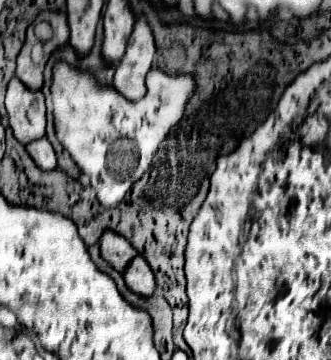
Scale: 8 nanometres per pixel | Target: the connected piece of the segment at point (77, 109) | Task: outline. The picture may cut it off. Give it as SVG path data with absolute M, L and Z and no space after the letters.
M57 61L53 65L53 115L55 115L55 133L61 145L71 153L71 159L79 165L79 169L89 177L91 185L97 191L97 199L103 207L119 205L133 183L151 169L155 151L167 139L171 127L179 123L183 111L187 107L187 99L195 93L195 75L177 73L171 75L159 67L153 67L147 73L147 95L139 101L127 101L113 85L99 85L93 73L79 65L69 65L67 61Z

